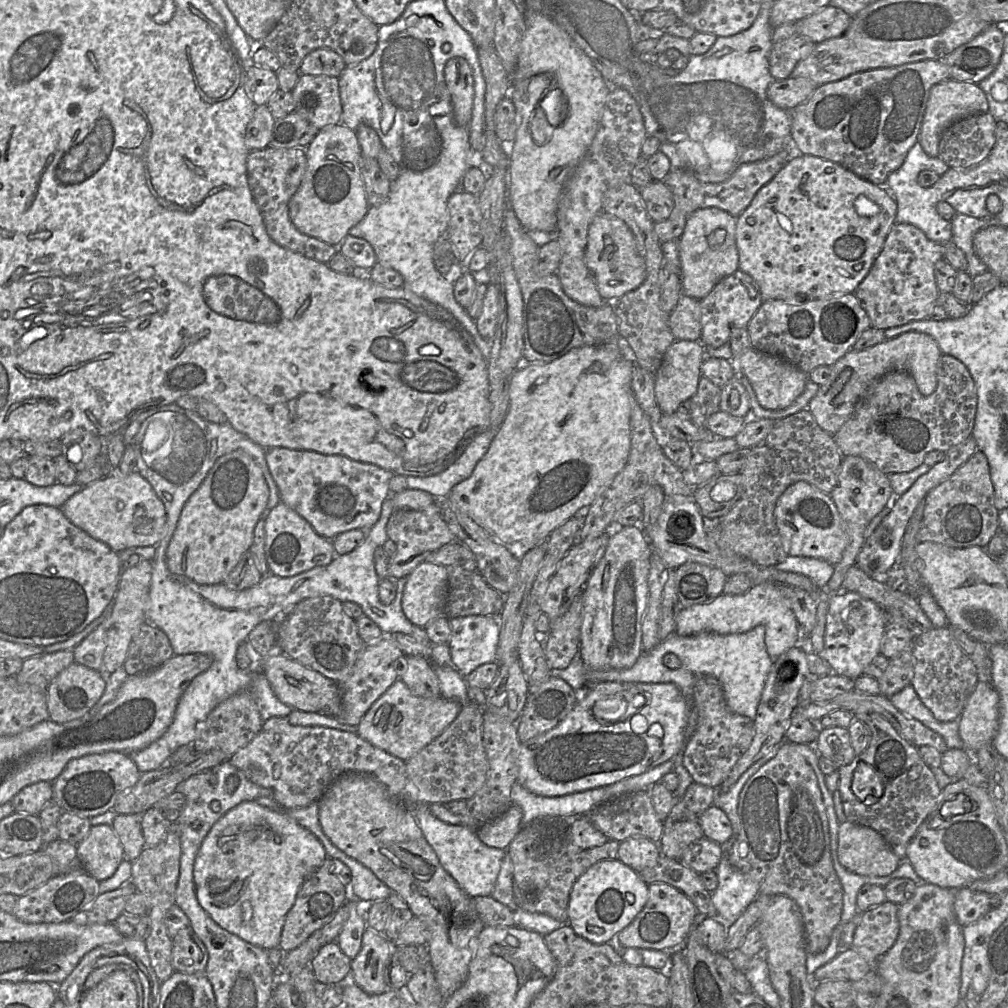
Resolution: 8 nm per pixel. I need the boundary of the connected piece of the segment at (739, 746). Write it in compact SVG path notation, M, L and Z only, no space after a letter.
M711 675L701 677L697 681L694 699L698 722L684 750L683 765L693 782L718 788L751 745L755 735L754 720L728 709L722 685Z

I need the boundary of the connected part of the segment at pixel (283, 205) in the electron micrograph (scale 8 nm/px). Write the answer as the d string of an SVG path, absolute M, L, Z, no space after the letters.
M267 147L250 151L247 158L248 184L261 212L266 231L275 243L307 258L328 263L337 253L338 248L301 233L293 225L289 215L289 202L301 184L306 167L307 158L304 148Z

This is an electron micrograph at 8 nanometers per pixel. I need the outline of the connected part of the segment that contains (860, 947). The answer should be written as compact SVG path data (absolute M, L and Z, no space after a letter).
M886 900L860 914L852 947L868 962L877 962L899 935L898 905Z

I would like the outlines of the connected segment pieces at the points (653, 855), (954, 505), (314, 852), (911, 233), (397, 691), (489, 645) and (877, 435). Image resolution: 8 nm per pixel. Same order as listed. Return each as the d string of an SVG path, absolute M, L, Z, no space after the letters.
M634 836L619 842L617 859L640 873L654 866L660 855L659 843L645 837Z
M977 450L924 498L924 514L917 539L919 542L930 541L955 548L986 548L1000 529L998 514L988 460L983 452Z
M244 801L220 817L202 841L193 869L197 900L226 931L264 950L278 948L286 915L294 905L300 887L326 858L321 841L285 810L274 811L256 801Z
M895 222L886 236L883 247L876 256L868 274L854 291L860 305L876 329L886 330L909 322L927 319L929 309L936 302L940 291L937 288L934 267L944 258L942 243L929 239L913 224Z
M399 678L372 704L357 726L357 733L361 738L374 746L403 761L407 761L440 736L456 719L461 709L461 704L443 696L424 698L414 695L402 679Z
M470 615L449 619L451 663L467 677L479 666L497 663L499 616Z
M943 354L937 363L936 368L937 385L935 391L929 396L923 396L915 383L913 377L906 371L892 370L875 380L870 387L867 389L865 394L857 402L852 415L848 420L840 427L837 433L833 436L835 444L843 457L845 456L858 456L864 460L873 464L877 469L886 475L910 472L920 466L924 462L924 458L927 453L933 450L940 450L942 452L947 452L951 447L956 446L961 443L969 436L971 436L976 409L977 409L977 392L975 388L974 381L966 368L966 366L953 356Z

